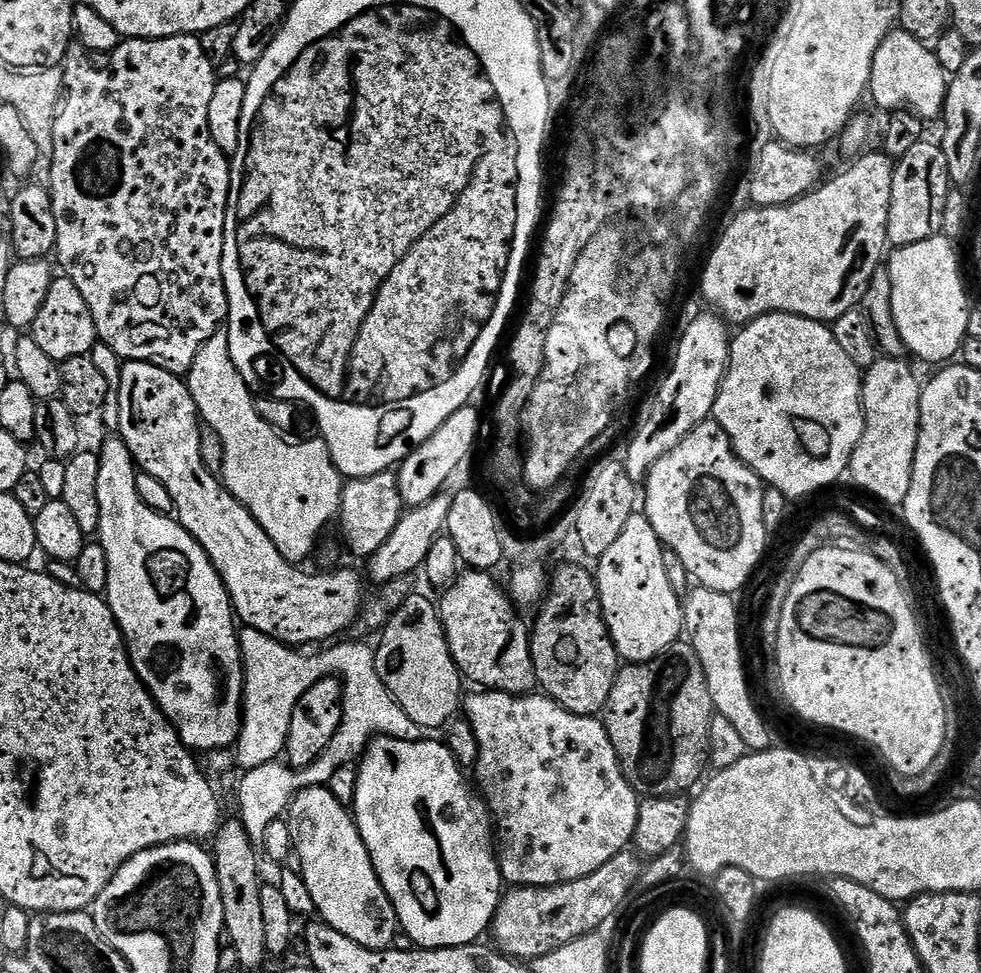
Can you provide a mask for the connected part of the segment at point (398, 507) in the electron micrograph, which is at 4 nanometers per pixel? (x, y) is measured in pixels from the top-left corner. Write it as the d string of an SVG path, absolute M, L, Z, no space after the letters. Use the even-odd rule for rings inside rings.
M392 470L379 472L376 476L367 476L365 480L348 480L345 483L340 499L338 525L349 550L356 556L371 558L392 537L392 531L398 526L405 511L397 473Z

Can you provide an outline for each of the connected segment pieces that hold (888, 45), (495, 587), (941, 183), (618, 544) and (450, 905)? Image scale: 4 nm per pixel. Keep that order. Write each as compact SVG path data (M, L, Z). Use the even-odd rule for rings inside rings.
M893 30L880 43L874 54L870 74L870 100L887 110L907 109L922 121L929 122L941 115L948 93L949 77L942 70L936 53L925 41L914 38L909 32Z
M464 570L461 571L460 575L456 577L455 582L452 583L450 588L443 589L442 595L444 596L441 600L438 600L438 611L440 614L440 621L442 622L442 626L444 627L444 633L448 638L448 645L450 646L452 657L454 658L454 662L458 666L458 670L460 671L461 677L465 681L468 680L472 684L472 686L479 686L484 690L491 690L494 692L509 692L512 696L526 696L529 695L537 687L537 681L534 670L534 662L531 660L531 642L529 640L530 637L530 628L529 625L524 625L522 621L520 621L520 616L516 611L518 611L517 605L514 603L511 595L507 591L504 592L500 589L500 584L495 580L493 573L488 570Z
M924 138L911 147L906 155L895 161L890 190L890 218L888 243L893 249L926 242L926 238L941 235L944 230L946 198L950 191L946 154L939 143L931 144Z
M634 514L622 534L610 545L610 550L595 561L594 575L597 594L600 599L600 610L604 616L608 635L613 640L621 661L629 664L645 664L655 656L661 656L672 644L681 639L685 631L684 605L681 597L674 594L674 586L670 586L670 578L666 578L665 547L661 544L658 534L654 534L654 526L650 526L647 516Z
M392 736L375 737L363 749L364 757L358 760L358 794L354 805L354 817L357 828L360 831L362 842L372 859L374 870L390 898L390 902L396 911L399 927L413 940L416 948L449 948L450 946L462 946L463 944L475 944L481 939L484 931L489 931L490 925L496 916L496 910L502 897L502 877L500 875L500 862L498 848L494 843L494 821L488 811L487 804L479 795L474 794L465 773L460 764L450 754L447 743L436 740L396 740Z

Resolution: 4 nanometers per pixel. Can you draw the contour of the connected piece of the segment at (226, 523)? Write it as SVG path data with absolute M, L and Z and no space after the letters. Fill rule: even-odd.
M129 360L120 369L120 426L118 429L119 439L126 442L126 446L130 450L130 454L136 460L137 469L140 472L150 474L154 478L158 478L158 482L162 482L162 486L166 486L166 490L170 490L170 498L174 498L174 506L176 507L174 516L179 520L192 537L199 542L202 550L206 550L206 554L210 558L210 562L218 570L218 574L222 578L222 582L226 586L226 590L232 599L232 610L236 613L236 619L245 629L261 632L275 640L281 640L283 644L289 646L301 646L300 644L316 644L319 640L328 640L324 642L332 642L337 639L339 632L347 633L352 625L361 615L362 609L366 604L364 598L364 584L360 581L360 576L352 568L340 568L337 572L334 570L324 570L326 572L316 572L311 576L308 572L303 572L303 567L297 566L289 562L286 558L282 558L282 554L278 550L278 546L274 546L274 542L266 534L266 530L262 530L262 526L250 514L250 510L244 507L242 502L238 502L238 498L234 498L234 494L230 494L228 489L224 487L221 477L215 472L211 472L206 468L205 462L202 460L202 454L199 450L199 432L202 421L196 410L196 403L190 394L187 383L181 377L170 374L166 370L162 370L153 364L146 362L138 362L137 360Z

